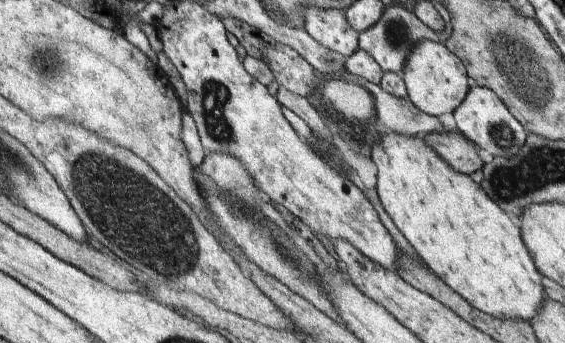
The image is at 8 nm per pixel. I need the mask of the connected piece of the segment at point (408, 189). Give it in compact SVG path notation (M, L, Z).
M382 132L378 143L372 145L371 158L375 163L376 190L383 208L396 227L411 243L427 267L464 297L474 308L492 317L523 319L536 316L543 305L547 290L541 284L542 275L523 243L519 225L483 191L471 175L453 171L437 153L425 143L424 137L407 137Z

